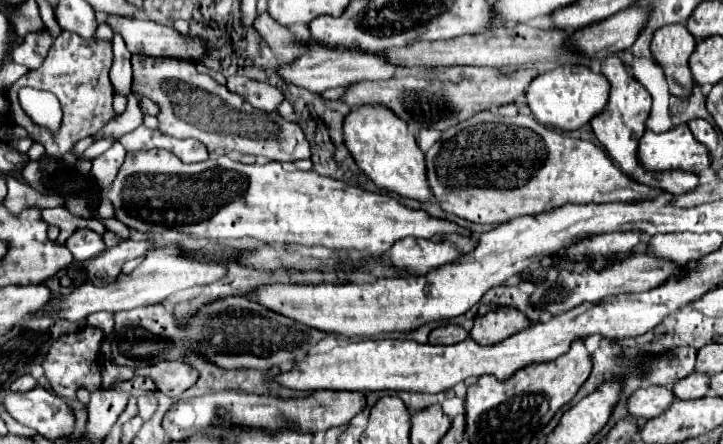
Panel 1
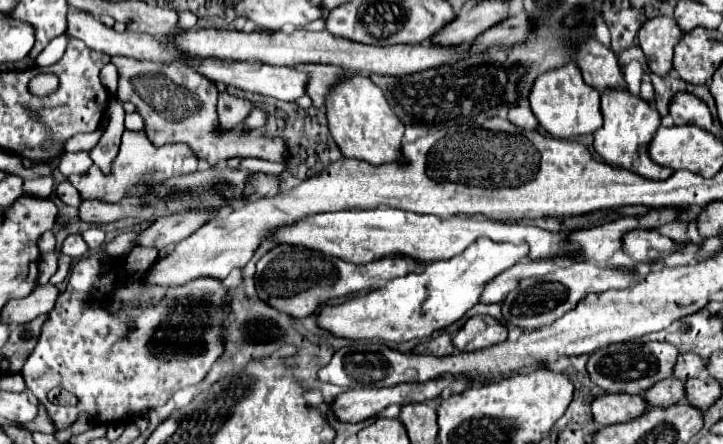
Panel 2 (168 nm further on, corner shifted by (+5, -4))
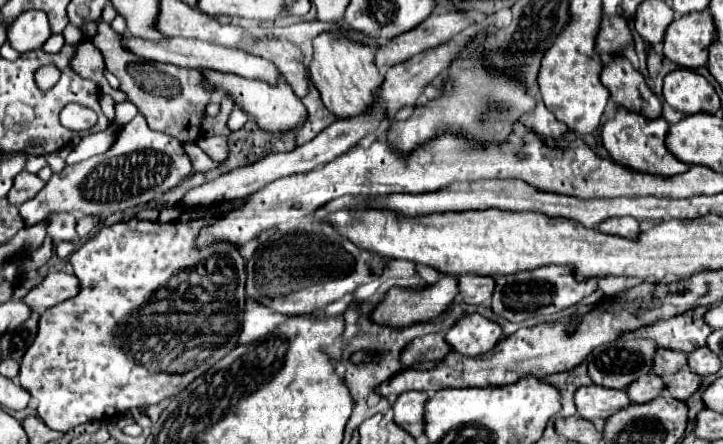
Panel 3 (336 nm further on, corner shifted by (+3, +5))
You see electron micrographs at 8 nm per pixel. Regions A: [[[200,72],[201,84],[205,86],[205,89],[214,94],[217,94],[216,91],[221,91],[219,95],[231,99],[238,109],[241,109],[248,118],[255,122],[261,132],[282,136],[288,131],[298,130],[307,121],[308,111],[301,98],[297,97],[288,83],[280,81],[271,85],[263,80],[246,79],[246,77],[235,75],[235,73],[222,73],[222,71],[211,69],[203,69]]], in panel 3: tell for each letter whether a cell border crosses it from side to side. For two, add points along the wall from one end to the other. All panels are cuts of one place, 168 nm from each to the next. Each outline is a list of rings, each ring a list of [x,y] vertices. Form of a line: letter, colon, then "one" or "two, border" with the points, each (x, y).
A: one

